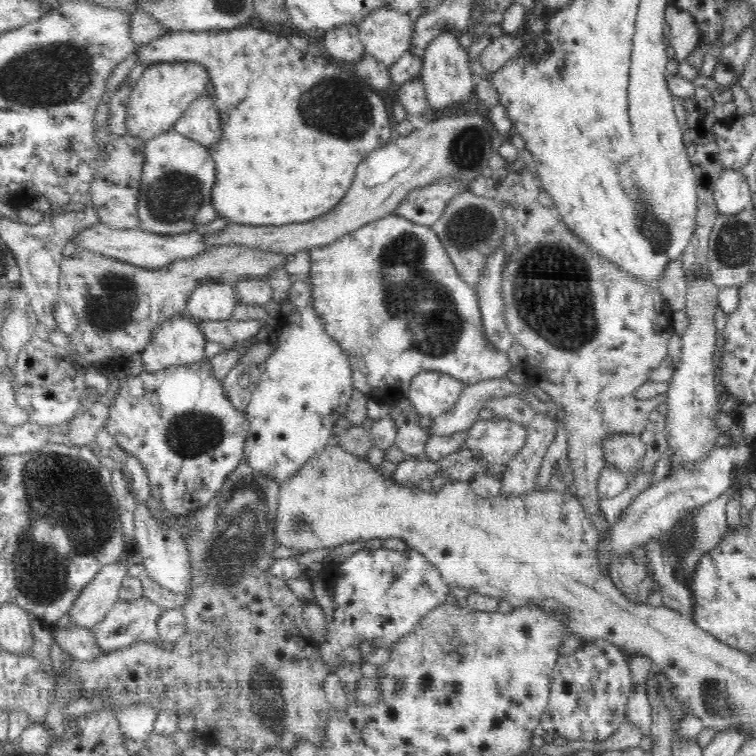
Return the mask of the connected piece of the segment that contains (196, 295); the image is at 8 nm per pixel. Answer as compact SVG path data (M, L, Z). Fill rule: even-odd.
M200 282L186 303L186 315L195 321L228 320L239 303L233 286L220 282Z

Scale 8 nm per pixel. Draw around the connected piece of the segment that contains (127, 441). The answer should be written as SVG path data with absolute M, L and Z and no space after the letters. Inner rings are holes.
M206 358L201 360L200 363L168 367L155 373L142 371L138 376L124 376L121 380L121 390L116 395L115 402L109 410L110 418L108 418L105 424L108 433L116 441L115 446L120 447L126 453L136 457L140 461L140 464L142 464L142 467L148 473L152 496L155 497L161 506L163 506L163 509L168 514L171 514L171 516L185 516L188 512L194 512L194 510L198 510L204 504L208 504L218 494L218 491L222 488L222 484L227 481L228 476L244 462L244 443L248 437L246 428L243 428L248 424L245 414L238 411L230 403L222 386L222 381L216 379L210 367L209 359Z

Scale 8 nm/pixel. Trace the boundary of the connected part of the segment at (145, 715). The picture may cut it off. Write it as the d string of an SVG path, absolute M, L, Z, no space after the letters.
M138 703L122 706L115 715L119 722L119 730L125 738L145 740L154 732L153 724L158 711L148 703Z

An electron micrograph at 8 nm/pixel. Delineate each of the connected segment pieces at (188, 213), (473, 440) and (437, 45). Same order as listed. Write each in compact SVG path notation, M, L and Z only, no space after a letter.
M175 130L146 141L140 195L136 203L139 229L159 235L177 235L194 231L197 224L216 219L218 214L212 204L212 192L217 170L208 147Z
M503 418L482 420L471 427L470 436L463 448L480 453L482 461L488 465L484 475L500 479L507 463L522 450L527 440L527 429Z
M444 30L440 36L436 36L429 46L421 53L420 57L423 60L421 81L424 83L425 91L427 94L427 101L429 107L436 112L440 110L446 110L446 108L456 108L456 106L464 106L466 102L468 104L473 103L471 95L473 95L475 81L472 71L470 71L469 56L467 50L458 43L458 30Z

